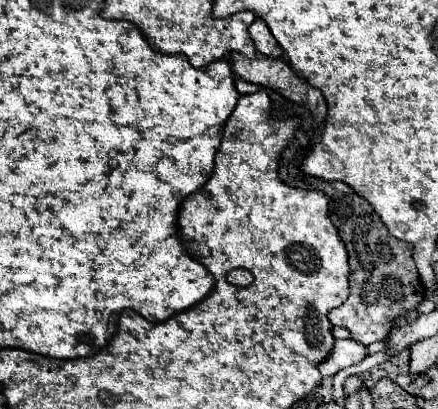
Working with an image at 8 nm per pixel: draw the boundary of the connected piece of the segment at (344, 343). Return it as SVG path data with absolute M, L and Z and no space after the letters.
M336 340L328 358L318 364L318 370L322 372L322 376L334 376L342 368L358 364L360 360L364 360L364 356L366 356L366 346L352 340Z

